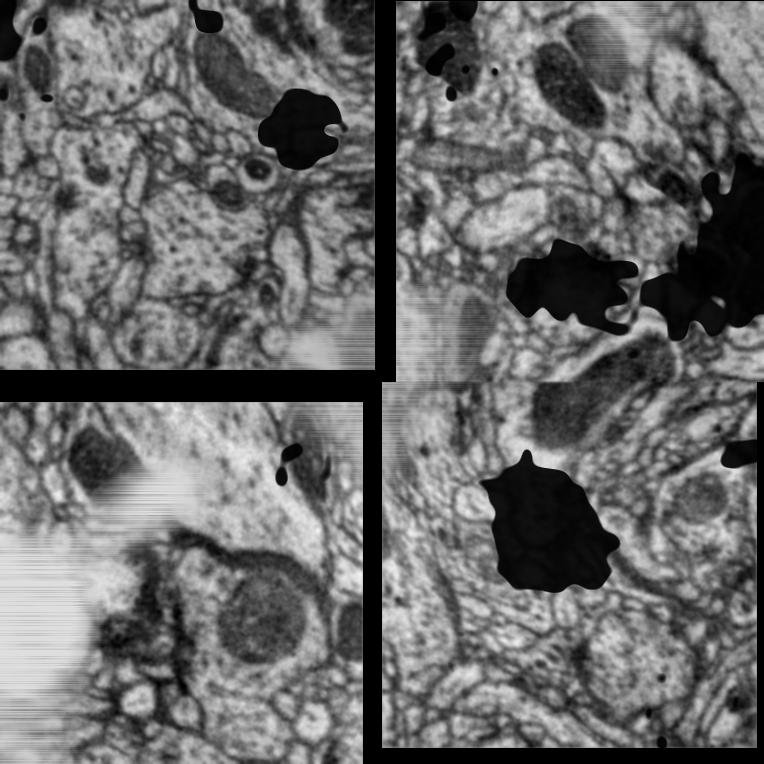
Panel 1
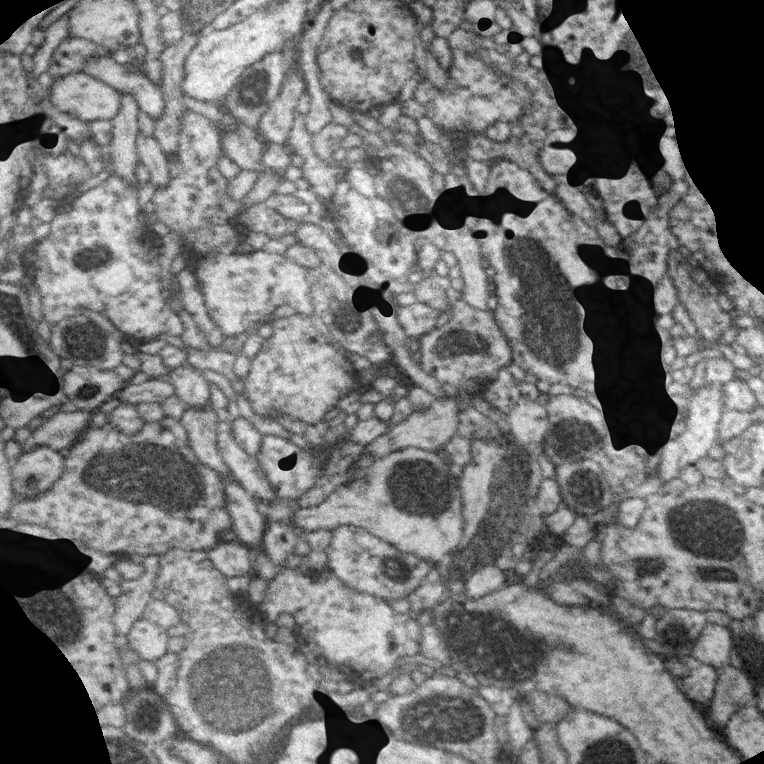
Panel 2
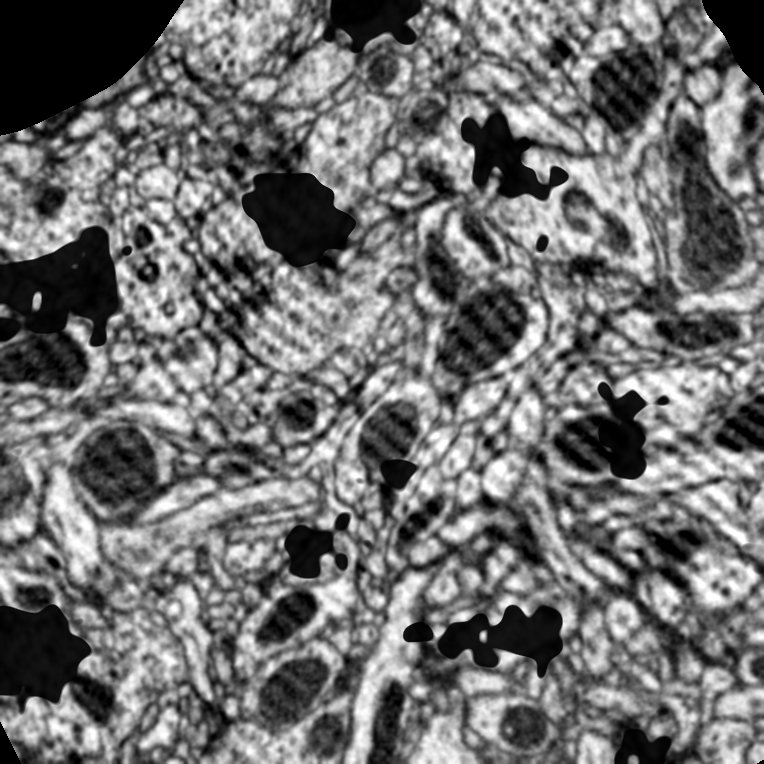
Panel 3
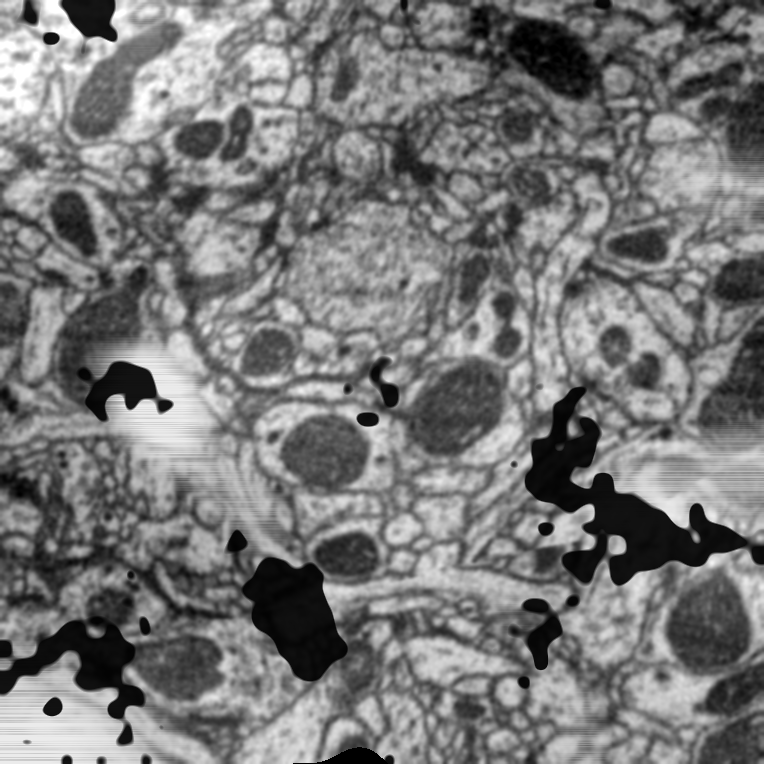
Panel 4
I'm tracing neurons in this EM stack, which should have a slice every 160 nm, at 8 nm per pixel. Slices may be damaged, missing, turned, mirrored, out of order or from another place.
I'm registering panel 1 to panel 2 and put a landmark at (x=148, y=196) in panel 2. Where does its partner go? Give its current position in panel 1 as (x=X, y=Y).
(x=113, y=271)

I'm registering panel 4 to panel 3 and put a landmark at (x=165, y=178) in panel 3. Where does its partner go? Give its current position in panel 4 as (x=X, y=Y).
(x=291, y=71)

